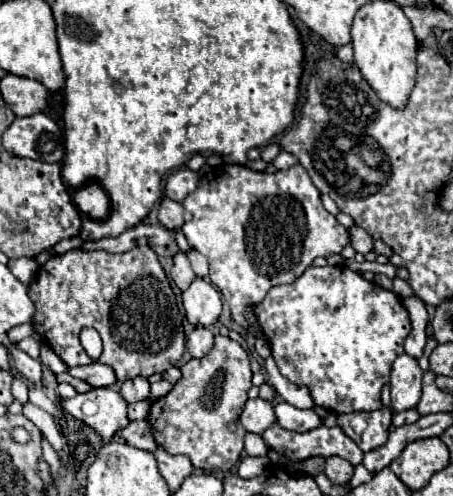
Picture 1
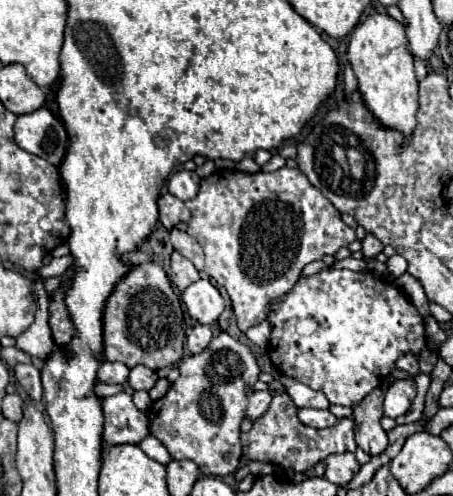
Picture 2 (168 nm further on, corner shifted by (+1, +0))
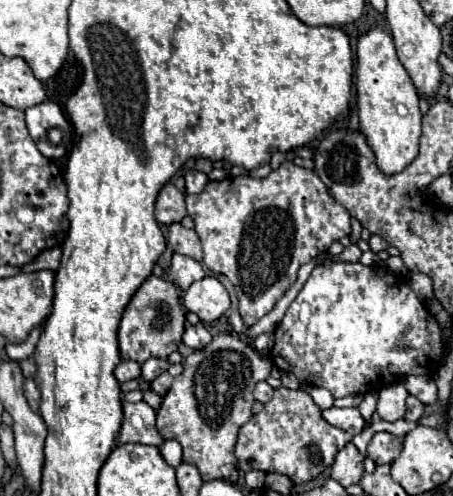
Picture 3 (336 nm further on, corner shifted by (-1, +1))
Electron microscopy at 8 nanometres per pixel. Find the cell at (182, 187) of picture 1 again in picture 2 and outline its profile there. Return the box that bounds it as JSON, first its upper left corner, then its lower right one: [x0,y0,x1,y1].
[168,170,200,200]

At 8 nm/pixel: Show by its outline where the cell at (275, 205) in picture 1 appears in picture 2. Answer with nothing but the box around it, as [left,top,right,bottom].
[186,166,356,332]

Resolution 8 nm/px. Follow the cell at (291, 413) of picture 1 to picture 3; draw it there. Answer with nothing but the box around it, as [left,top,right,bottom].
[322,407,364,435]

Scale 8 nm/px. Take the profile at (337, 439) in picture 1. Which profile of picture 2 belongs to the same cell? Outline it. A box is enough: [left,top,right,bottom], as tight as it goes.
[240,392,356,472]

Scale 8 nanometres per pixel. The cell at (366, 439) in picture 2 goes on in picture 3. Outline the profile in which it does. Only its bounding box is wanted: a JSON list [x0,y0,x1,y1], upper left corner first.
[368,431,402,465]

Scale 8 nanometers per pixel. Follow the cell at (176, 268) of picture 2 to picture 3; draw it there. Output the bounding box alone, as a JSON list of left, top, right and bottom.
[169,253,204,291]

